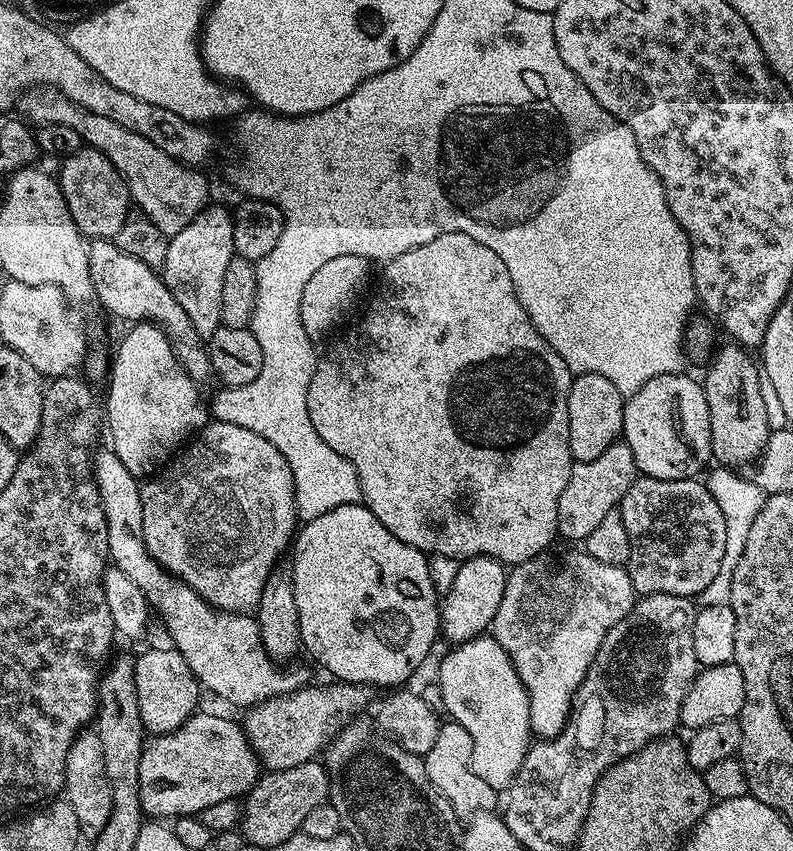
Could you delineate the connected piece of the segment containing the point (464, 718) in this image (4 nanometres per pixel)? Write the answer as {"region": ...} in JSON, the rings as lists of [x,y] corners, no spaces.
{"region":[[[485,634],[475,636],[464,644],[457,644],[444,656],[440,664],[440,700],[449,712],[451,719],[470,734],[474,742],[472,765],[482,778],[496,793],[503,793],[514,782],[522,762],[526,758],[530,745],[534,740],[532,723],[530,722],[530,698],[522,678],[518,678],[518,670],[514,670],[514,662],[502,650],[502,646],[493,636]]]}

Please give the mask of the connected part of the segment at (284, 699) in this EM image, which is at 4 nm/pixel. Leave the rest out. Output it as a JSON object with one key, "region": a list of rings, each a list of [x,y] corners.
{"region":[[[332,682],[329,688],[305,686],[288,696],[275,696],[253,704],[243,713],[242,727],[261,765],[269,772],[290,770],[302,762],[317,759],[327,743],[338,735],[372,700],[373,689],[366,684]]]}

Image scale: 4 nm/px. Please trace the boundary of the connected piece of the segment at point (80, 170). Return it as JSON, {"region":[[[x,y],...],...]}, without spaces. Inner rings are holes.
{"region":[[[81,146],[72,156],[63,157],[64,164],[58,171],[60,189],[66,198],[66,206],[72,221],[85,238],[111,240],[122,230],[130,211],[128,186],[115,166],[97,148]]]}

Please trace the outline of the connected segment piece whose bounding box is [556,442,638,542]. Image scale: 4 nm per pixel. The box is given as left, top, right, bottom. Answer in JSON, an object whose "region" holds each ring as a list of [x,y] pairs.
{"region":[[[623,442],[610,445],[590,462],[573,463],[566,490],[562,490],[562,498],[558,498],[557,533],[561,537],[569,536],[576,542],[583,542],[590,530],[594,530],[594,526],[606,518],[606,514],[617,511],[620,499],[636,479],[638,473],[634,454],[630,454],[630,446]]]}

